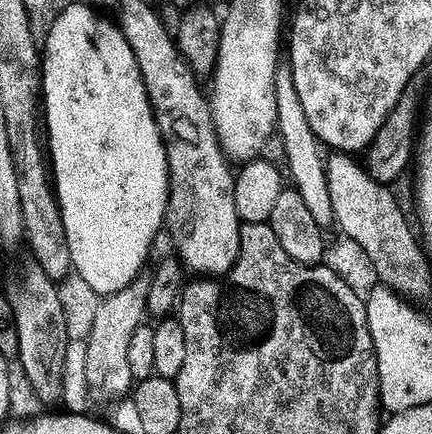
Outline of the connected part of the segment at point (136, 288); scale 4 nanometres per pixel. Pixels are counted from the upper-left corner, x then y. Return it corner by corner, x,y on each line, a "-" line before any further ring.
141,273
130,285
99,300
97,312
94,315
94,325
91,326
87,338
85,359
86,385
95,397
97,395
100,399
116,401
127,396
133,389
134,380
130,373
130,361
126,358
126,349
130,343
130,337
146,319
148,280
149,276

